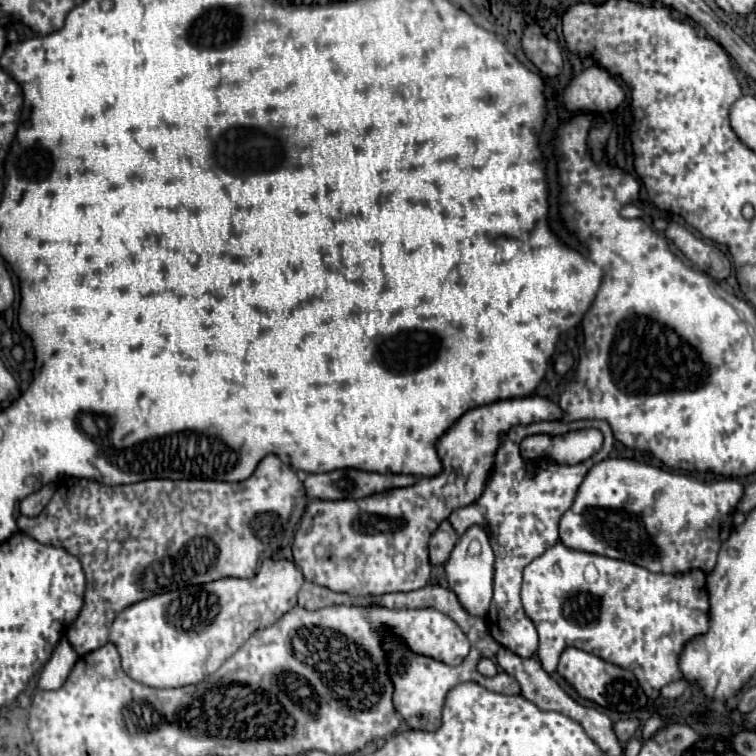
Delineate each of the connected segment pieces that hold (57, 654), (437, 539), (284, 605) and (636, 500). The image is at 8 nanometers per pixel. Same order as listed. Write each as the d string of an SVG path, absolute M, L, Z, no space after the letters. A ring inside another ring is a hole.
M61 638L61 642L57 644L51 660L45 664L39 680L37 680L37 686L41 690L57 690L63 686L65 678L69 676L71 668L75 666L77 662L77 654L75 650L69 646L67 638Z
M447 520L441 522L441 526L433 532L433 536L429 540L429 560L431 560L431 564L447 562L455 544L457 544L457 534L455 534L453 526Z
M263 560L259 572L251 580L221 578L209 584L187 586L175 592L157 594L145 598L129 608L125 608L113 622L109 640L117 646L121 654L121 666L125 674L151 688L181 688L187 684L199 684L205 676L219 670L219 666L229 660L239 646L243 646L249 636L261 626L267 628L275 624L283 614L287 614L297 604L297 592L303 586L301 570L289 560Z
M607 458L597 462L597 466L593 466L593 470L589 470L585 476L585 482L581 482L573 506L559 522L559 540L571 550L633 562L651 572L677 574L701 568L705 574L709 574L717 562L721 542L725 542L733 530L733 510L741 496L743 486L735 480L705 484L692 474L667 472L633 459ZM645 508L653 510L649 520L641 518Z

